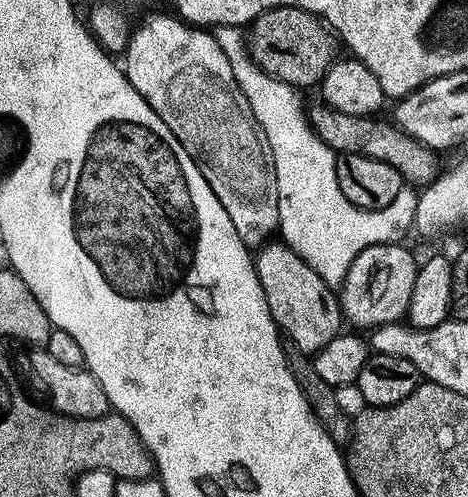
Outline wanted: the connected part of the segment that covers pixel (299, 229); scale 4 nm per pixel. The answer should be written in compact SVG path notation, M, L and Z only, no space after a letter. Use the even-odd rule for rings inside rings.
M220 26L214 35L230 62L235 87L246 101L252 119L260 125L272 151L280 191L278 232L284 235L281 236L283 243L296 251L326 283L333 286L343 284L354 258L358 258L362 250L403 241L403 236L413 231L418 206L417 189L401 186L398 198L394 198L390 206L373 212L354 206L354 202L342 194L342 186L338 186L337 153L320 140L320 135L308 123L306 103L300 97L303 95L291 84L266 74L256 65L248 51L245 33L239 27Z

